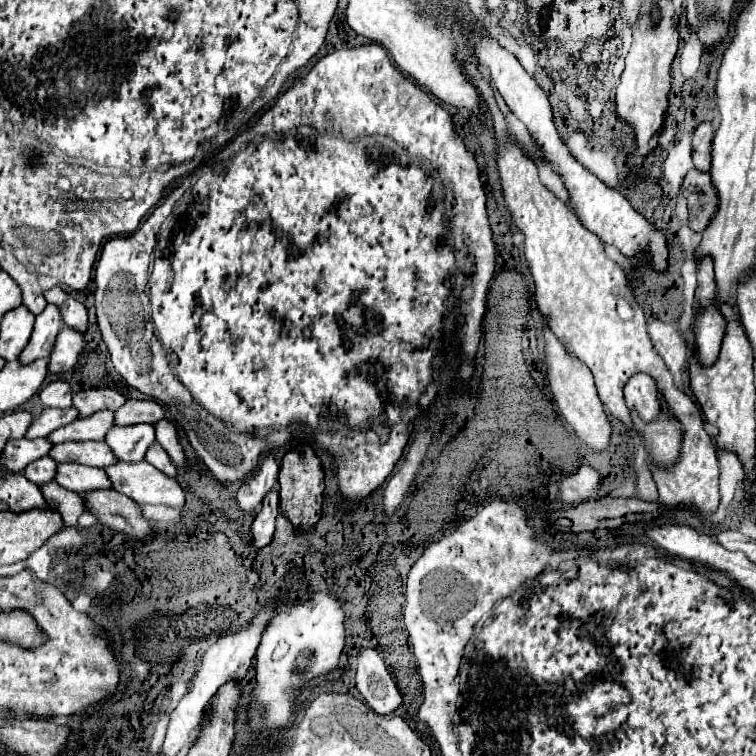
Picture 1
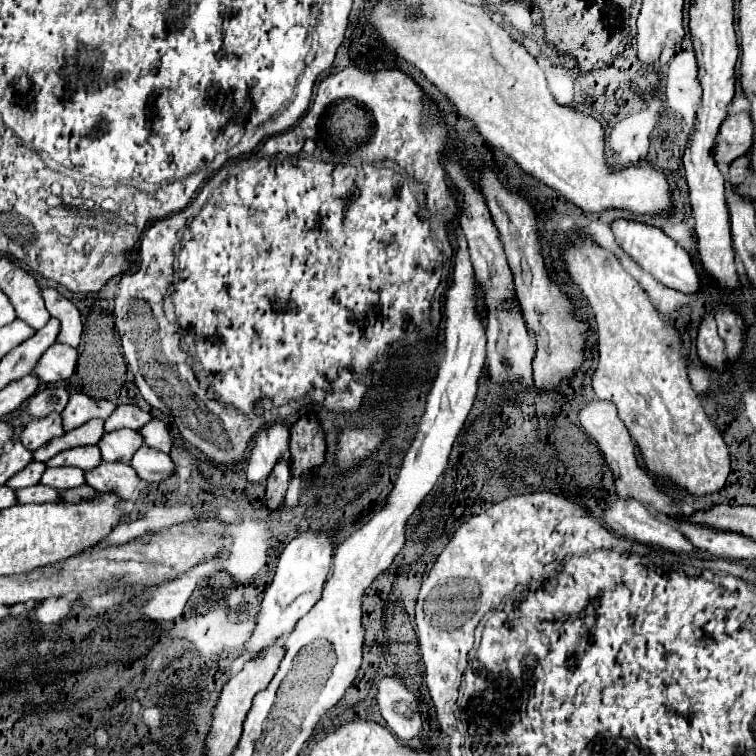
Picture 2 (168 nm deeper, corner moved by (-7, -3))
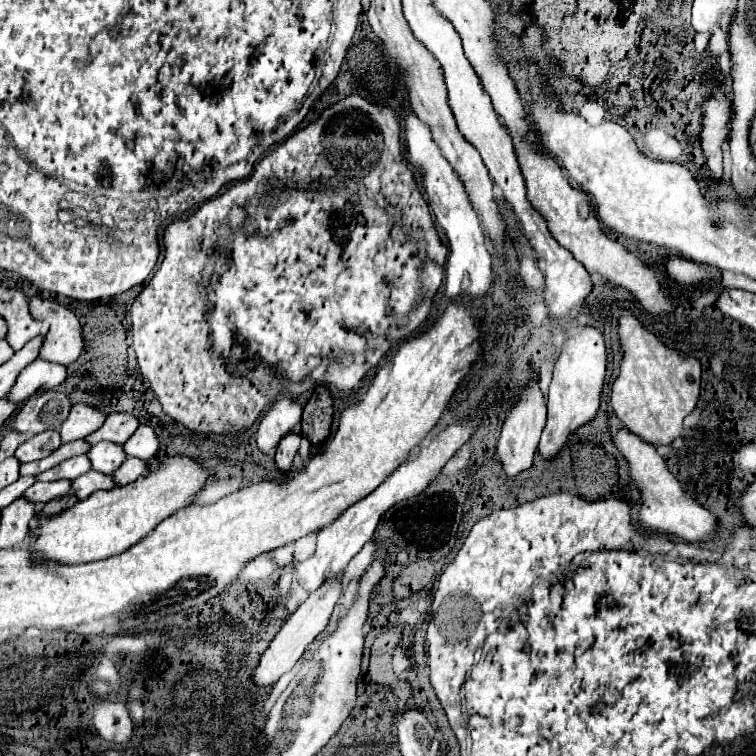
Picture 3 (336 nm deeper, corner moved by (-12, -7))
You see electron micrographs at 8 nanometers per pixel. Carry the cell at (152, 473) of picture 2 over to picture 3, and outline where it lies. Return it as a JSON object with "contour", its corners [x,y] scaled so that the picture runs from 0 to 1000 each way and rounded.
{"contour":[[[167,606],[167,611],[151,624],[153,643],[164,643],[164,640],[172,640],[172,638],[180,638],[185,630],[196,627],[196,622],[198,622],[198,614],[193,608]]]}

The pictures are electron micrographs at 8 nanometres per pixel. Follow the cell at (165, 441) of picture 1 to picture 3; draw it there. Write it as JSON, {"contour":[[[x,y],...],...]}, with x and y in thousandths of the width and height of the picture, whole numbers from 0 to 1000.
{"contour":[[[185,563],[185,569],[180,569],[164,587],[164,598],[169,606],[180,603],[188,608],[198,608],[209,601],[209,595],[212,595],[212,582],[201,569],[201,563]]]}

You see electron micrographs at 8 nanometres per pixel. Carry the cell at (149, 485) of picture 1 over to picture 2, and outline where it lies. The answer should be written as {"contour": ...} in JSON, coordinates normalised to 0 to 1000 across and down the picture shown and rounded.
{"contour":[[[134,611],[123,622],[112,624],[112,640],[126,646],[134,653],[152,651],[160,659],[173,661],[179,646],[187,640],[187,635],[179,632],[179,622],[173,622],[173,616],[168,616],[168,614]]]}

